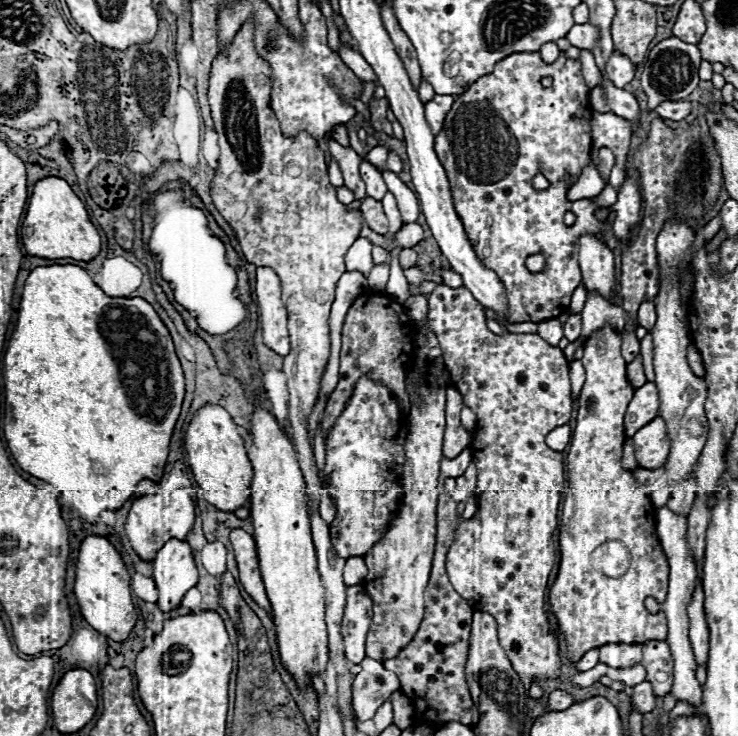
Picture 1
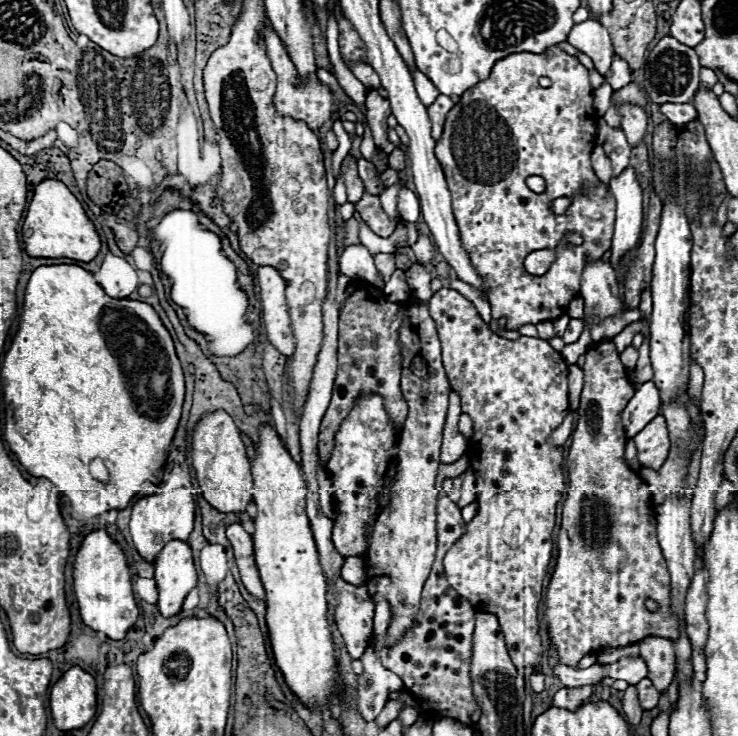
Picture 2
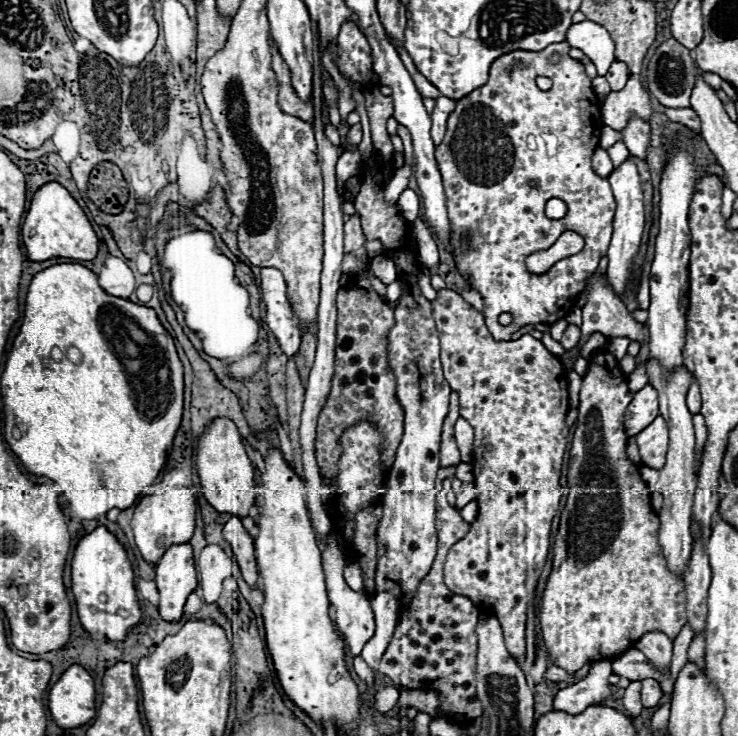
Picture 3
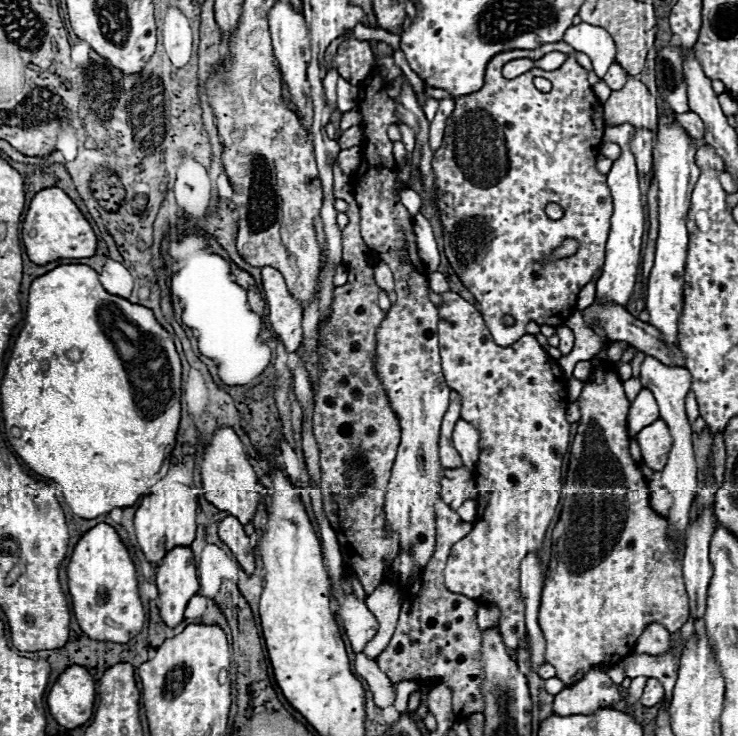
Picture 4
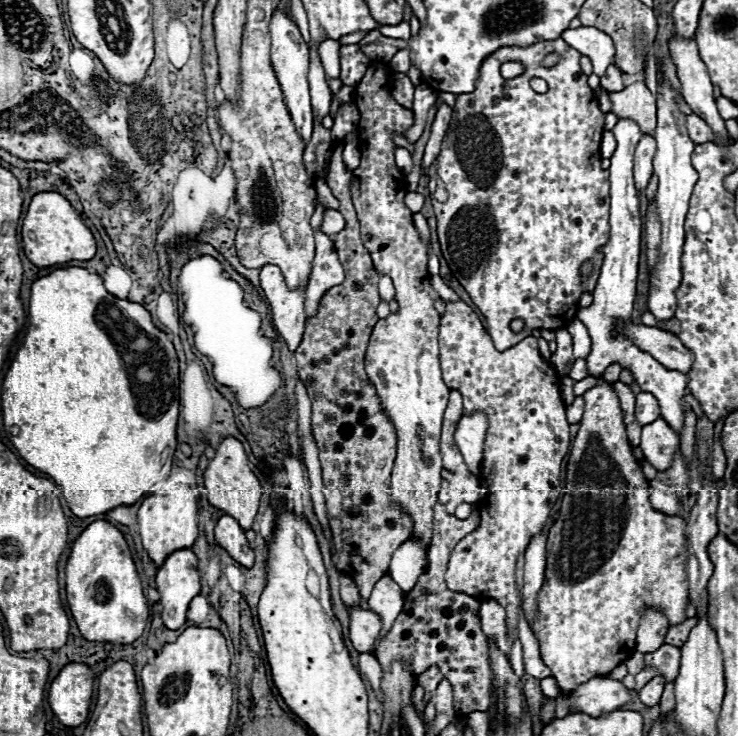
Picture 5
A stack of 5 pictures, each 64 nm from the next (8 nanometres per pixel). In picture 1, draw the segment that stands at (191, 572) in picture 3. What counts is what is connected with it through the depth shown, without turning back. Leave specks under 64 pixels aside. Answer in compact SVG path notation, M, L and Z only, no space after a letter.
M168 540L152 560L154 582L160 592L158 608L162 612L176 610L184 594L196 586L198 570L192 558L192 550L184 540Z

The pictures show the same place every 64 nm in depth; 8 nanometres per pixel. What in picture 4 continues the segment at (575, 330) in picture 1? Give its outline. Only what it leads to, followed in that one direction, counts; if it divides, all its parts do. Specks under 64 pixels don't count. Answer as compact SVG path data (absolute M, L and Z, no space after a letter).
M562 326L562 328L558 328L558 336L560 336L560 346L558 346L558 350L562 352L562 356L570 354L570 350L572 350L572 346L574 346L574 334L572 334L566 326Z

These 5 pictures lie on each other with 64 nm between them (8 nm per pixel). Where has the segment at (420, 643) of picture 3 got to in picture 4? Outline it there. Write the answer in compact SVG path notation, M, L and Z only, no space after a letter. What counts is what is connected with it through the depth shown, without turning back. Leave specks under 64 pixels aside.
M440 498L436 502L436 546L430 562L410 586L400 620L392 634L388 646L376 658L380 670L388 674L390 680L426 680L436 678L448 684L452 690L452 708L458 720L466 720L474 712L484 710L482 698L482 632L476 624L478 602L466 598L464 594L454 594L444 586L444 566L452 546L462 540L474 528L472 522L460 520L460 516L450 510Z

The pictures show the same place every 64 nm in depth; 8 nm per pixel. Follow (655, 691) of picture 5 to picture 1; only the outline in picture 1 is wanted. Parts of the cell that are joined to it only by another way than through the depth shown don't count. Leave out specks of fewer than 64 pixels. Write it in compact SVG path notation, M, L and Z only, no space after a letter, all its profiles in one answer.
M640 682L638 686L634 686L630 704L636 706L636 710L642 712L642 714L650 712L650 710L656 706L656 694L654 694L650 682Z

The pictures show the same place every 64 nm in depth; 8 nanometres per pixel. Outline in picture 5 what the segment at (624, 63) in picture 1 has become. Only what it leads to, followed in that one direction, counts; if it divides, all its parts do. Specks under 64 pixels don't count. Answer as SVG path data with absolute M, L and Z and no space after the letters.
M612 64L610 70L606 70L606 74L600 78L600 86L606 90L606 92L618 92L624 88L622 84L622 72Z

